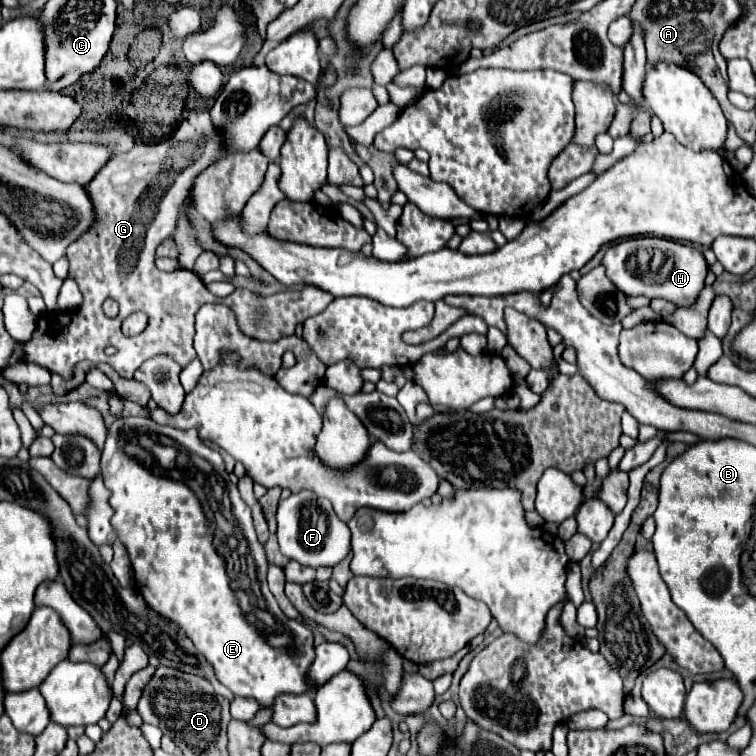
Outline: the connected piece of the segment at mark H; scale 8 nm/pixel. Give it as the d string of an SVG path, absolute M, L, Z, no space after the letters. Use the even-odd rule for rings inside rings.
M636 237L636 239L620 241L606 251L602 265L606 267L608 279L620 291L624 291L624 295L642 295L648 299L662 297L666 301L676 303L678 307L692 307L696 303L696 299L704 287L704 279L706 279L706 271L708 271L708 263L698 249L672 241L672 239L664 239L664 237ZM642 249L650 255L652 253L662 255L662 265L658 269L658 275L654 275L654 271L652 271L652 259L646 269L640 267L638 253Z

